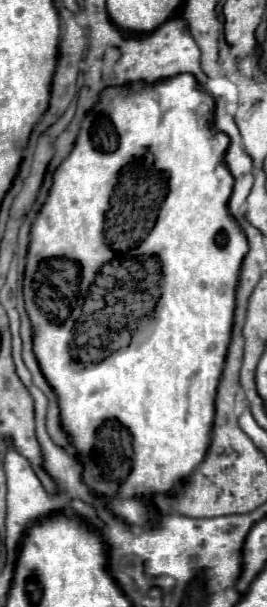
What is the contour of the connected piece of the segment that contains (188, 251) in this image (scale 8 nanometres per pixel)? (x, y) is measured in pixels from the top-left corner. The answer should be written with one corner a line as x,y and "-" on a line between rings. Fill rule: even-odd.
178,74
178,76
172,76
172,78
166,78
166,80
158,80
158,82
154,82
154,84
148,84
148,82
136,82
136,84
130,84
130,86
128,86
128,84
126,84
126,86
108,86
108,88
104,88
104,90
102,90
102,92
100,92
100,96
98,96
98,102
96,102
96,104
94,104
94,106
92,106
92,108
90,108
90,110
88,110
88,114
86,114
86,118
84,118
84,120
82,120
82,124
80,124
80,132
78,132
78,136
76,136
76,142
74,142
74,148
72,148
72,152
70,152
70,154
68,154
68,158
66,158
66,160
64,160
64,162
62,162
62,164
60,164
60,166
58,166
58,168
56,168
56,172
54,172
54,184
52,184
52,188
50,188
50,194
48,194
48,200
46,200
46,202
44,202
44,204
42,204
42,208
40,208
40,212
38,212
38,216
36,216
36,220
34,220
34,224
32,224
32,228
30,228
30,244
28,244
28,264
26,264
26,274
24,274
24,302
26,302
26,312
28,312
28,316
30,316
30,320
32,320
32,326
34,326
34,354
36,354
36,358
38,358
38,362
40,362
40,368
42,368
42,372
44,372
44,376
46,376
46,380
48,380
48,382
50,382
50,386
52,386
52,388
54,388
54,392
56,392
56,396
58,396
58,406
60,406
60,418
62,418
62,428
64,428
64,430
66,430
66,432
68,432
68,436
70,436
70,440
72,440
72,444
74,444
74,448
76,448
76,450
78,450
78,454
80,454
80,460
82,460
82,462
84,462
84,466
86,466
86,468
84,468
84,482
86,482
86,484
88,484
88,486
92,486
92,488
94,488
94,490
96,490
96,492
98,492
98,494
102,494
102,496
106,496
106,498
108,498
108,500
110,500
110,504
112,504
112,510
114,510
114,514
116,514
116,516
120,516
120,518
122,518
122,520
126,520
126,522
128,522
128,524
144,524
144,522
146,522
146,520
148,520
148,504
146,504
146,500
150,500
150,496
152,496
152,494
164,494
164,492
166,492
166,490
172,490
172,488
174,488
174,484
178,484
178,482
180,482
180,480
182,480
182,478
188,478
188,476
190,476
190,474
192,474
192,470
194,470
194,468
196,468
196,466
198,466
198,462
202,462
202,458
204,458
204,454
206,454
206,450
208,450
208,444
210,444
210,430
212,430
212,422
214,422
214,394
216,394
216,388
218,388
218,380
220,380
220,374
222,374
222,366
224,366
224,358
226,358
226,350
228,350
228,344
230,344
230,330
232,330
232,318
234,318
234,294
236,294
236,284
238,284
238,276
240,276
240,266
242,266
242,258
244,258
244,256
246,256
246,250
248,250
248,242
246,242
246,236
244,236
244,234
242,234
242,230
240,230
240,226
238,226
238,222
236,222
236,220
234,220
234,216
232,216
232,214
230,214
230,210
228,210
228,200
230,200
230,196
232,196
232,186
234,186
234,178
232,178
232,174
230,174
230,170
228,170
228,166
226,166
226,162
224,162
224,154
226,154
226,150
228,150
228,144
230,144
230,138
228,138
228,136
226,136
226,134
224,134
224,132
216,132
216,130
214,130
214,122
212,122
212,120
214,120
214,98
212,98
212,96
210,96
210,94
208,94
208,92
204,92
204,90
200,90
200,86
198,86
198,82
196,82
196,78
194,78
194,76
192,76
192,74
-
134,158
144,158
144,160
146,160
146,162
150,162
150,164
154,164
154,166
156,166
156,168
158,168
158,170
164,170
164,172
168,172
168,196
166,196
166,200
164,200
164,202
162,202
162,212
158,212
158,218
156,218
156,226
154,226
154,228
152,228
152,230
150,230
150,232
148,232
148,234
146,234
146,236
144,236
144,240
136,240
136,232
134,232
134,236
132,236
132,238
130,238
130,240
124,240
124,242
116,242
116,246
114,246
114,240
112,240
112,232
108,232
108,242
110,242
110,248
112,248
112,250
114,250
114,252
112,252
112,250
110,250
110,248
108,248
108,246
106,246
106,242
104,242
104,214
106,214
106,210
108,210
108,206
110,206
110,196
112,196
112,190
114,190
114,186
116,186
116,182
118,182
118,172
120,172
120,170
122,170
122,168
124,168
124,166
126,166
126,164
128,164
128,162
130,162
130,160
134,160
-
142,318
148,318
148,320
150,320
150,322
148,322
148,326
144,326
144,328
142,328
142,330
136,330
136,334
134,334
134,336
132,336
132,330
134,330
134,328
136,328
136,326
138,326
138,322
140,322
140,320
142,320
-
70,342
72,342
72,344
74,344
74,348
78,348
78,350
76,350
76,352
78,352
78,356
80,356
80,358
82,358
82,360
100,360
100,358
104,358
104,356
108,356
108,354
110,354
110,356
108,356
108,358
104,358
104,360
102,360
102,362
96,362
96,364
94,364
94,362
80,362
80,360
76,360
76,358
74,358
74,356
72,356
72,348
70,348

